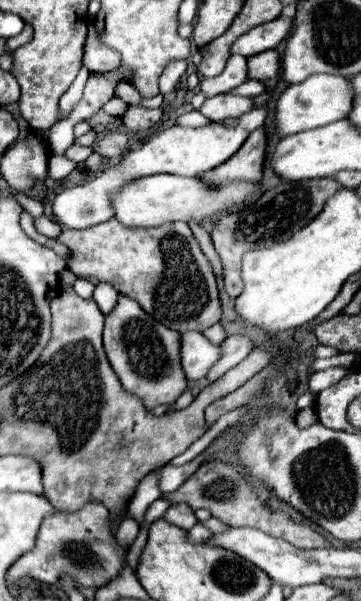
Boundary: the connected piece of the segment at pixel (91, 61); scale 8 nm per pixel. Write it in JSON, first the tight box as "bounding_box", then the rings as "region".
{"bounding_box":[82,24,120,72],"region":[[[94,24],[88,26],[88,36],[86,36],[86,44],[84,44],[82,64],[90,72],[108,72],[108,70],[114,70],[114,68],[120,66],[118,52],[114,52],[112,48],[106,48],[102,44]]]}

